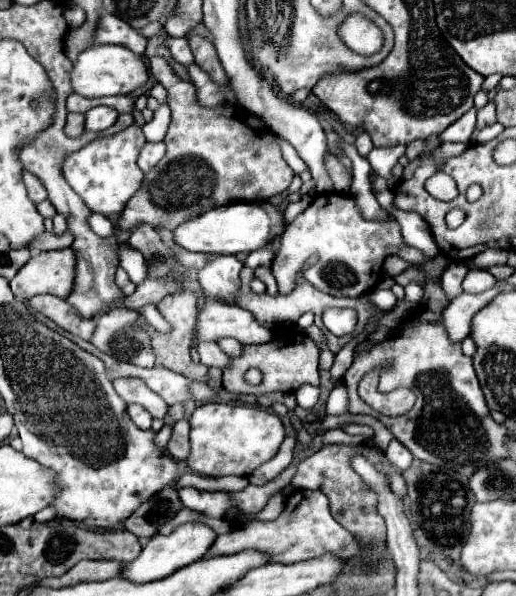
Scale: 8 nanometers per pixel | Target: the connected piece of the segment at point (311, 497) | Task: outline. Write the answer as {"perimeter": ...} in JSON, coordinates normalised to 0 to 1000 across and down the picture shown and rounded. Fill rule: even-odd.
{"perimeter":[[[574,820],[558,841],[550,861],[535,874],[504,874],[492,871],[477,878],[473,884],[457,884],[453,891],[438,898],[422,898],[415,914],[395,931],[399,938],[422,935],[422,931],[453,931],[469,924],[504,924],[519,945],[543,945],[543,948],[566,948],[581,941],[616,938],[624,931],[647,931],[659,941],[674,941],[694,928],[694,908],[682,894],[674,894],[663,881],[651,878],[651,871],[640,861],[636,837],[624,831],[624,824],[593,824]]]}

